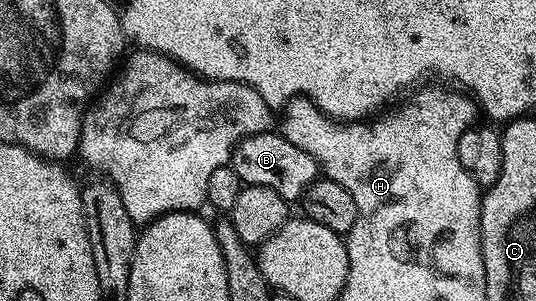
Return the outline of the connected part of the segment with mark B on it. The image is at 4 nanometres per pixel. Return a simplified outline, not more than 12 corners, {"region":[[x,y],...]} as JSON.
{"region":[[272,129],[242,140],[230,166],[241,184],[303,200],[314,157]]}

